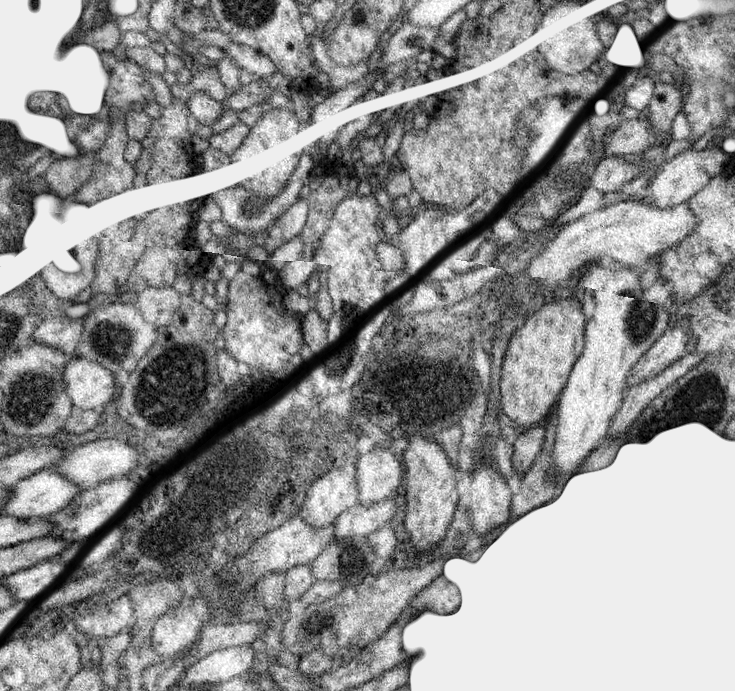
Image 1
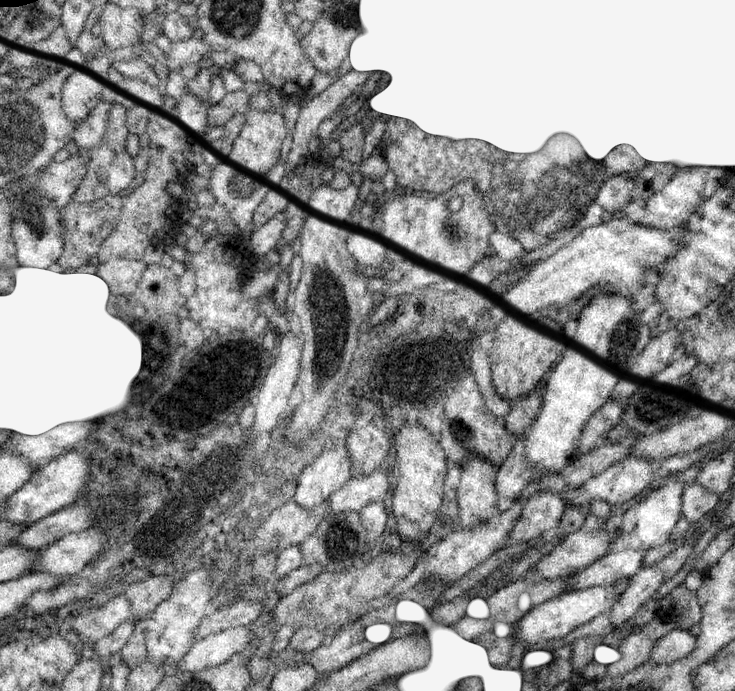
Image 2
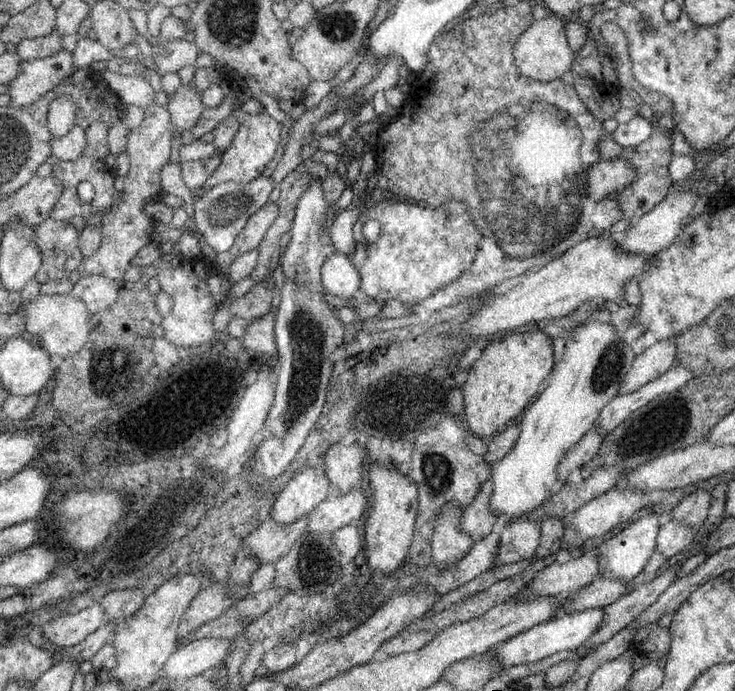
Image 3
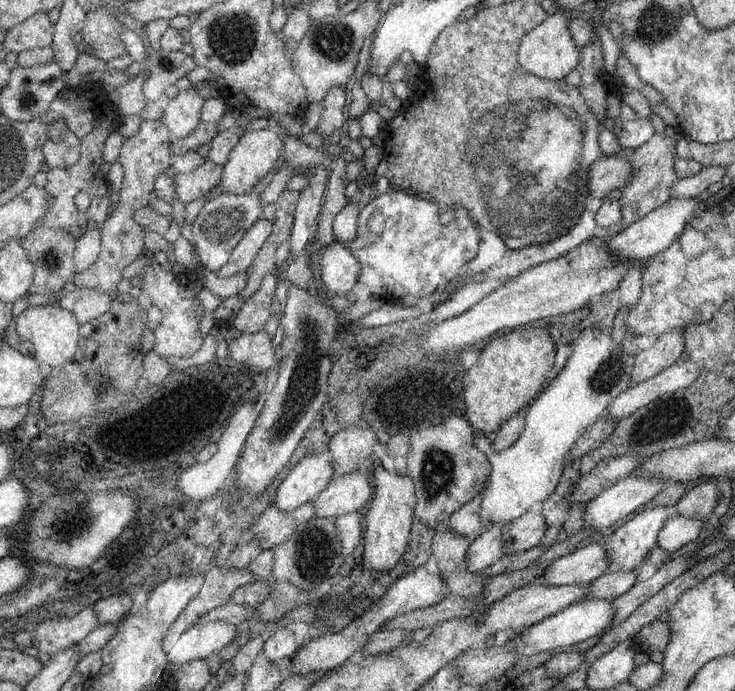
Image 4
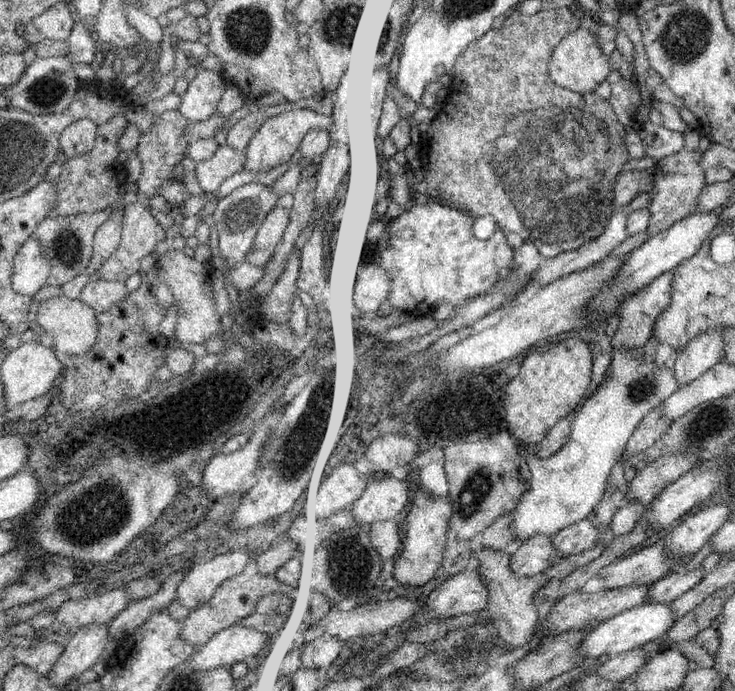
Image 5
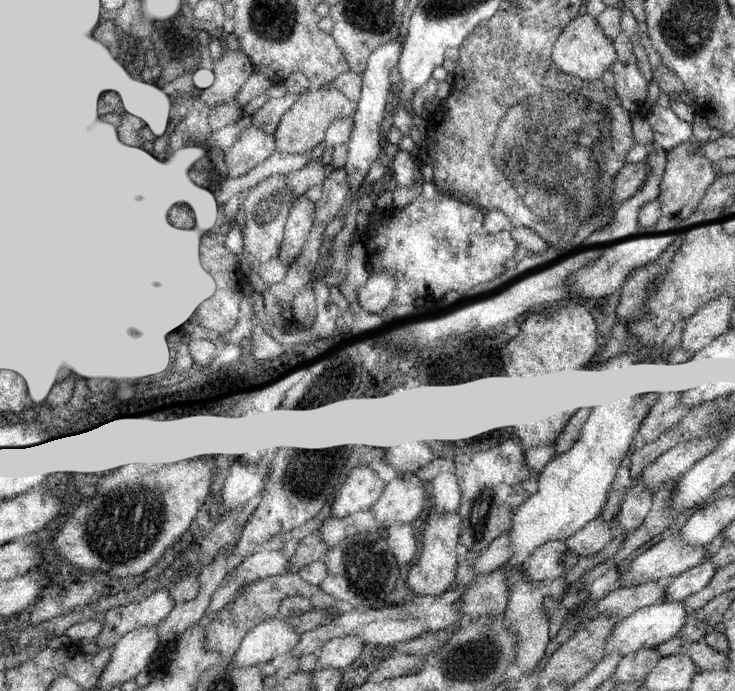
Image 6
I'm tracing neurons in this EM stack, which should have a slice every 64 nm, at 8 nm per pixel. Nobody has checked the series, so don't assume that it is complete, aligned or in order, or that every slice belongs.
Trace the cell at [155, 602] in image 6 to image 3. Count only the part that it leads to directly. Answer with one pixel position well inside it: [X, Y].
[68, 631]

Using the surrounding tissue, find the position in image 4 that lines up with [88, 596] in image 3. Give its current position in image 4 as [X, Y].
[76, 606]

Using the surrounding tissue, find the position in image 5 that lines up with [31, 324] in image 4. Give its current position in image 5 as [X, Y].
[52, 314]

